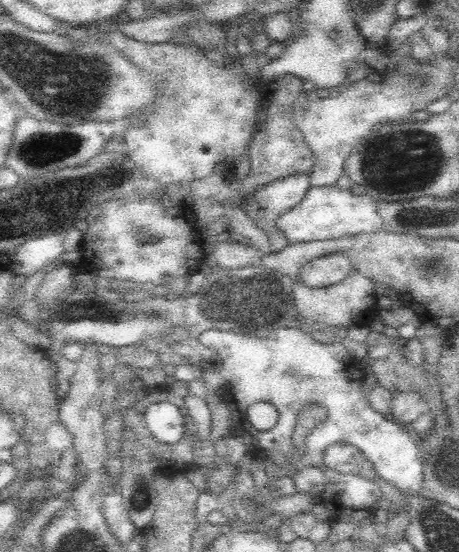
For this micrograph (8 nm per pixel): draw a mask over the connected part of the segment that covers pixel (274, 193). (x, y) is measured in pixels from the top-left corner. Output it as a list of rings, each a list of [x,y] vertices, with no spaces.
[[[292,174],[258,188],[254,194],[244,196],[244,200],[240,200],[240,206],[248,212],[252,222],[268,234],[272,252],[280,252],[286,248],[286,244],[290,244],[284,232],[276,226],[278,216],[300,204],[308,188],[312,188],[310,176]]]

